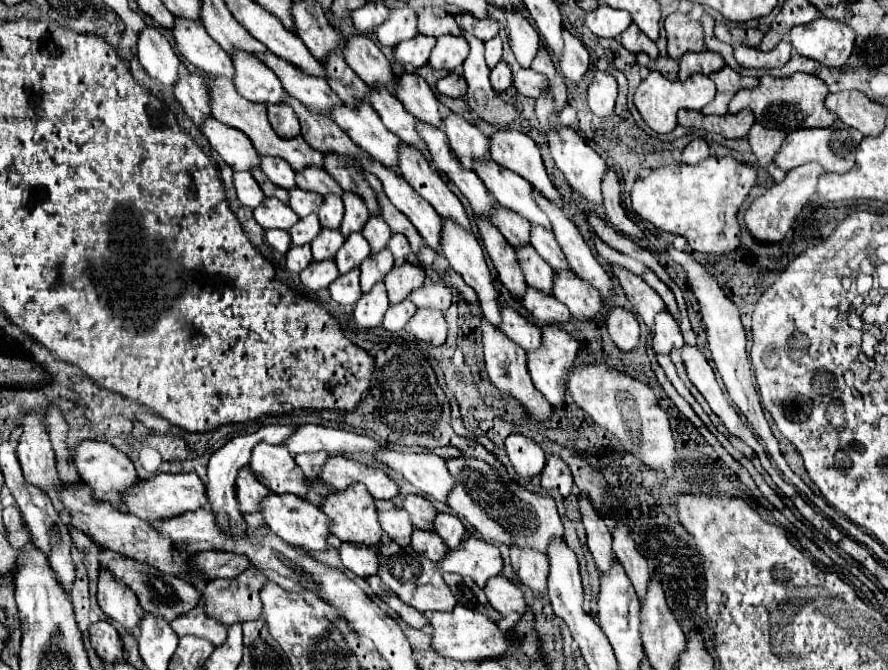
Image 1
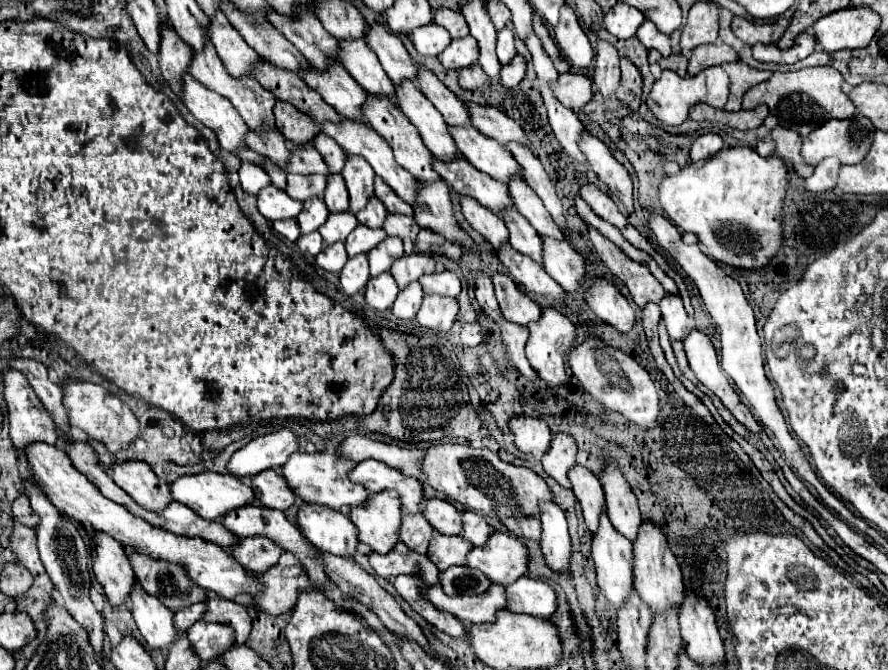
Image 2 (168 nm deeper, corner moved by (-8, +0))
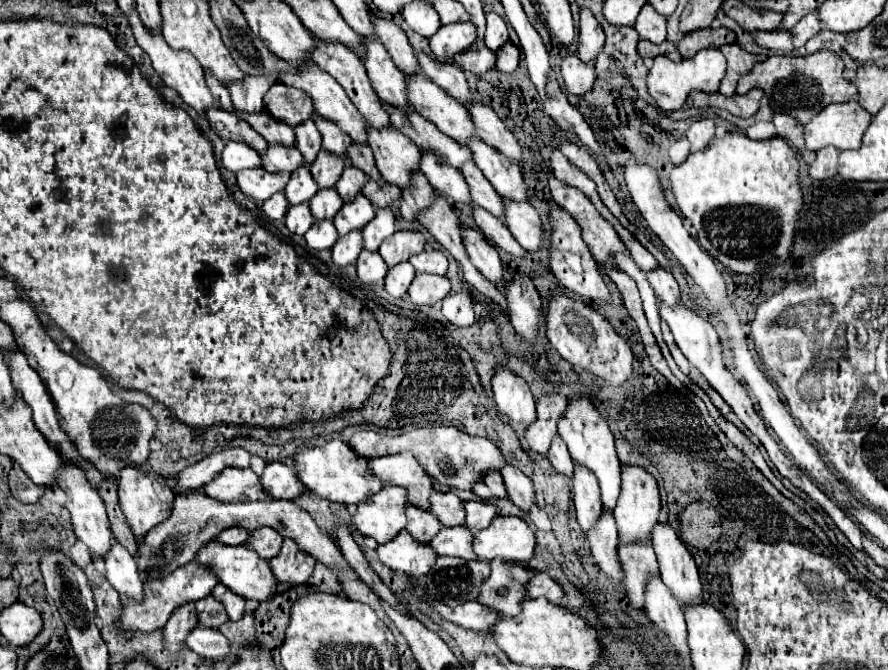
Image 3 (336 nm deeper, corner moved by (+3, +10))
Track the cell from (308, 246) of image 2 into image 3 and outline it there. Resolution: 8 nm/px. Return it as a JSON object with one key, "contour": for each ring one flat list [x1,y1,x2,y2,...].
{"contour":[[290,205,288,213,284,217,284,223,292,233,304,235,310,229,310,225,314,223,314,217,312,217,308,205]]}

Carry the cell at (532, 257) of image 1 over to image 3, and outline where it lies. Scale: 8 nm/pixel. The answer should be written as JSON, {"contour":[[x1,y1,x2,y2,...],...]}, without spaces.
{"contour":[[468,161,468,165,464,165,462,175,470,187,470,197,474,205,484,207,486,211,490,211,492,215,504,219,504,205,500,195,496,193,496,189,490,185,490,181,482,175,482,171,476,167,474,161]]}

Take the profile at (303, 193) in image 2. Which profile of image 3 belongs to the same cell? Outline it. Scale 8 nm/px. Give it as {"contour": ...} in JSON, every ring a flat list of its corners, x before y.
{"contour":[[268,145,268,149,262,153,262,167,266,171,294,171,296,167,304,165,304,159,296,147,284,147,284,145]]}

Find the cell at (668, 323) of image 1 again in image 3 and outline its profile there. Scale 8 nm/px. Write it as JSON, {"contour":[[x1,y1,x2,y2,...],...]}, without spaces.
{"contour":[[662,267,648,273,648,281,656,293,656,297,666,305,678,305,680,303,680,289,670,271,664,271]]}

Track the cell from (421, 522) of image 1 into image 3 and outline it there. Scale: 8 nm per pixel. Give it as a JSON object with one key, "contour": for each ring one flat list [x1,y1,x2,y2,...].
{"contour":[[434,493,430,497,430,509,428,511,432,515,436,515,438,521,444,527,464,525,464,521,466,521,466,517,464,517,464,503,454,493]]}

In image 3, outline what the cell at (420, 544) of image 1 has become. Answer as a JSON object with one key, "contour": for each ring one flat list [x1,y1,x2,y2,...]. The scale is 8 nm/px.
{"contour":[[442,527,430,545,438,555,460,557,466,561,478,559,472,549,472,533,466,527]]}

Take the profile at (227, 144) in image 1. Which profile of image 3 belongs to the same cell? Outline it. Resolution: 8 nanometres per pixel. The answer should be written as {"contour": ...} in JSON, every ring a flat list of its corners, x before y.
{"contour":[[132,9,132,17,128,17,128,21,130,21,130,27,132,27,132,31,134,31,134,37,136,37,138,45,150,55,154,71,162,77,162,81,164,81,168,87,172,87,172,89,178,91,178,95,182,97,184,103,188,103,190,107,194,107,198,113,204,113,204,111,206,111,208,107,212,107,212,105,214,105,214,107,220,105,220,103,212,97,210,89,206,87,202,67,198,65,196,57,192,57,192,53,188,53,188,49,180,49,180,53,176,53,176,49,168,47,168,43,164,41,162,33,150,33,150,29,140,23,140,17,138,17,136,9]]}

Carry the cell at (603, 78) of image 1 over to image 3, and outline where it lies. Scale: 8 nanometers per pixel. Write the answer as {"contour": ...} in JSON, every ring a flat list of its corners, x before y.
{"contour":[[580,9,580,33,578,33,578,57,582,61,596,59,604,47,604,31,590,9]]}

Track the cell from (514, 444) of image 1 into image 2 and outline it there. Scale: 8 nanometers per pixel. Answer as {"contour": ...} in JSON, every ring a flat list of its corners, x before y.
{"contour":[[515,417,509,423,511,433,515,435,515,445,521,453,527,455,545,455,551,443,551,431,545,421,533,417]]}

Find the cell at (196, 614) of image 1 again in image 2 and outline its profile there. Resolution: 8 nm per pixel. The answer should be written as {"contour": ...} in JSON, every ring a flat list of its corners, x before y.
{"contour":[[221,597,207,599,207,611,203,615,203,621,231,625,239,645,245,645,247,635,251,631,251,615,247,613,247,609,235,601,221,599]]}

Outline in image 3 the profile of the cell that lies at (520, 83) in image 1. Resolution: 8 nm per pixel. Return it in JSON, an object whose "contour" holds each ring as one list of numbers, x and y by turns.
{"contour":[[568,55,562,61,562,79,564,79,564,87,568,93,574,93,574,95,588,93,596,81,594,61,584,63,578,57]]}

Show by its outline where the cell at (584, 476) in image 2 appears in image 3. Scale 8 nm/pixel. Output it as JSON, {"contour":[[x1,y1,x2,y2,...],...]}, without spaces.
{"contour":[[556,437,556,441,552,441,546,457,548,457,548,461,552,463,552,467,558,473,562,473,566,477,574,475,574,461,572,461,572,457,570,457,568,447,564,445,564,441,560,441,560,437]]}

